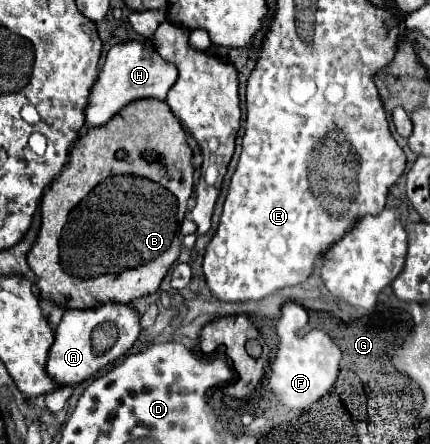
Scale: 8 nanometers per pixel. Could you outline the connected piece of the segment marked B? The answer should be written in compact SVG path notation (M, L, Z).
M158 99L134 101L106 125L88 129L88 133L74 143L64 171L52 181L40 205L40 233L28 253L28 265L36 273L40 297L54 301L62 309L92 309L104 303L128 305L156 293L180 255L178 229L194 189L190 159L192 149L188 147L186 131L170 107Z

